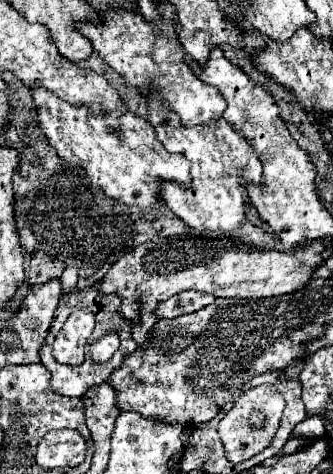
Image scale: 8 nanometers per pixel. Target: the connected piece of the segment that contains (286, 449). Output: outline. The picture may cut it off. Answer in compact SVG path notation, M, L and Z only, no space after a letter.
M290 437L290 439L286 441L286 445L282 447L280 455L292 455L292 453L304 449L304 447L308 447L308 443L302 443L302 439L298 439L298 437Z

